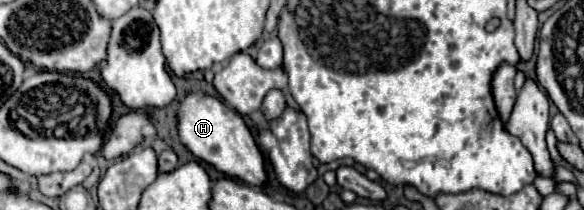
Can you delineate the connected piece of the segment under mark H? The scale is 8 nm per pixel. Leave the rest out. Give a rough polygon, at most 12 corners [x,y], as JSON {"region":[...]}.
{"region":[[187,95],[179,137],[251,187],[267,183],[247,123],[211,95]]}

